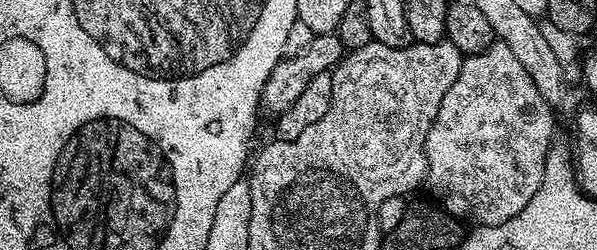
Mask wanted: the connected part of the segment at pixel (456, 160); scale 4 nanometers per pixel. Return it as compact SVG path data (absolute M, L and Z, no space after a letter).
M493 42L488 49L482 50L481 53L465 55L462 66L458 70L458 78L454 78L454 86L450 86L450 90L446 90L446 98L442 98L442 106L438 106L438 114L430 126L430 134L426 134L426 162L428 163L426 188L436 195L435 203L445 212L449 212L451 216L457 218L469 216L473 220L471 223L476 226L501 224L517 216L522 209L529 207L534 194L538 194L538 186L542 186L542 178L546 170L546 154L552 149L554 143L552 112L554 112L553 105L547 104L542 98L542 94L538 94L538 86L534 86L534 82L530 82L530 74L526 74L526 70L518 62L518 58L514 58L510 46Z

